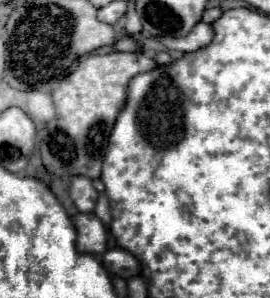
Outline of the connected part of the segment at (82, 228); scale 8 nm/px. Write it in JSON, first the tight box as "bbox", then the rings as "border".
{"bbox":[74,214,108,254],"border":[[[76,214],[74,226],[78,232],[76,248],[88,254],[102,254],[108,242],[108,230],[94,214]]]}

